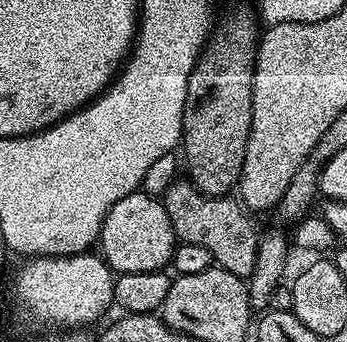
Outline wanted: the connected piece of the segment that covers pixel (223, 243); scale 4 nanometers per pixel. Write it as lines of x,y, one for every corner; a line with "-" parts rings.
186,179
172,182
167,187
166,194
161,194
160,200
162,206
168,211
168,219
172,219
174,236
179,242
187,241
205,247
213,255
214,265
219,269
232,271
232,275
243,279
249,279
253,275
260,237
259,234
254,234
254,225
246,218
248,216
247,210
237,200
230,201
229,196
209,197
204,195

